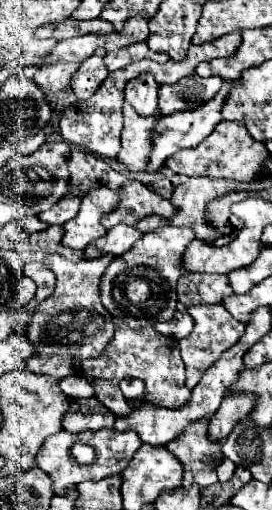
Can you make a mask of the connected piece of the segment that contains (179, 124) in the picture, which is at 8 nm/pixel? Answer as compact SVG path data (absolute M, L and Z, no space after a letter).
M224 80L220 92L204 102L202 106L194 108L194 110L184 110L184 112L174 112L174 114L168 114L164 116L158 126L156 126L156 134L152 136L152 142L154 142L154 150L150 154L150 162L148 162L148 168L146 170L160 170L164 160L170 158L176 150L182 150L182 148L196 148L208 134L212 134L212 130L216 128L216 122L222 120L222 106L226 102L226 96L228 96L228 90L236 86L236 80Z

